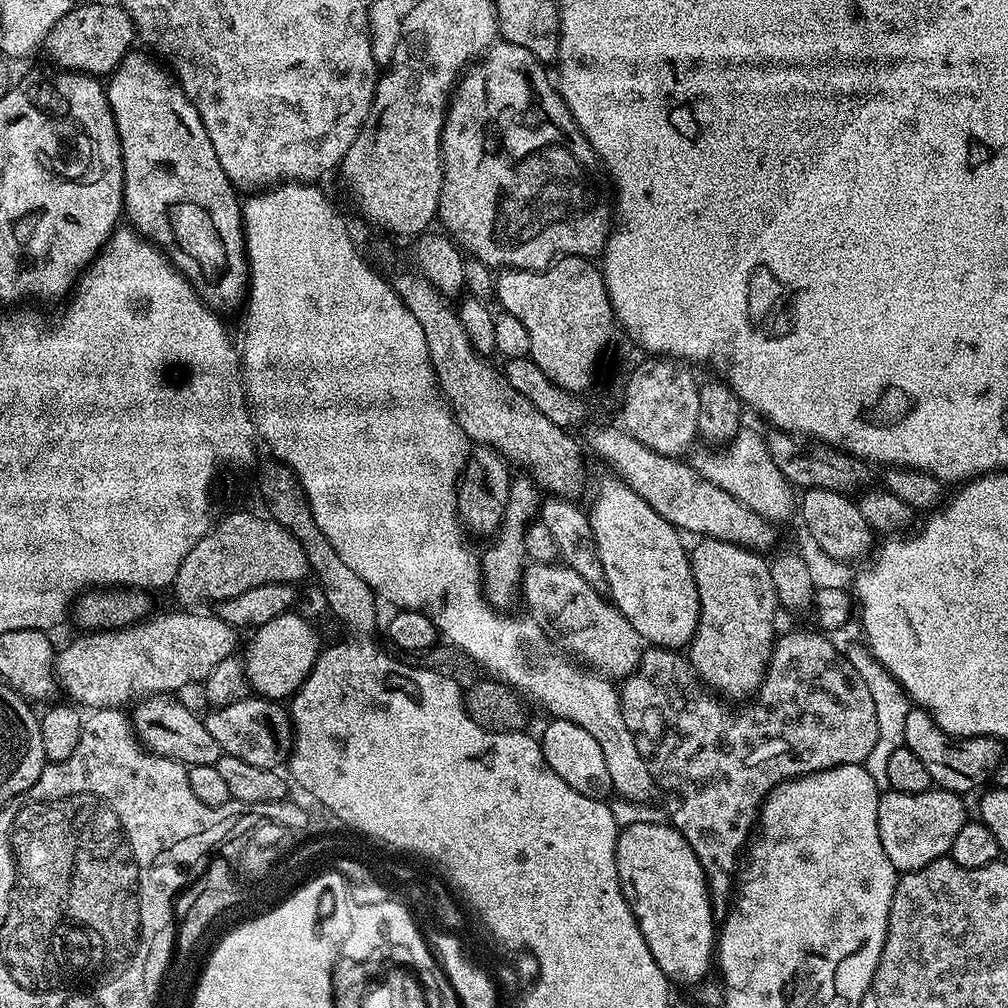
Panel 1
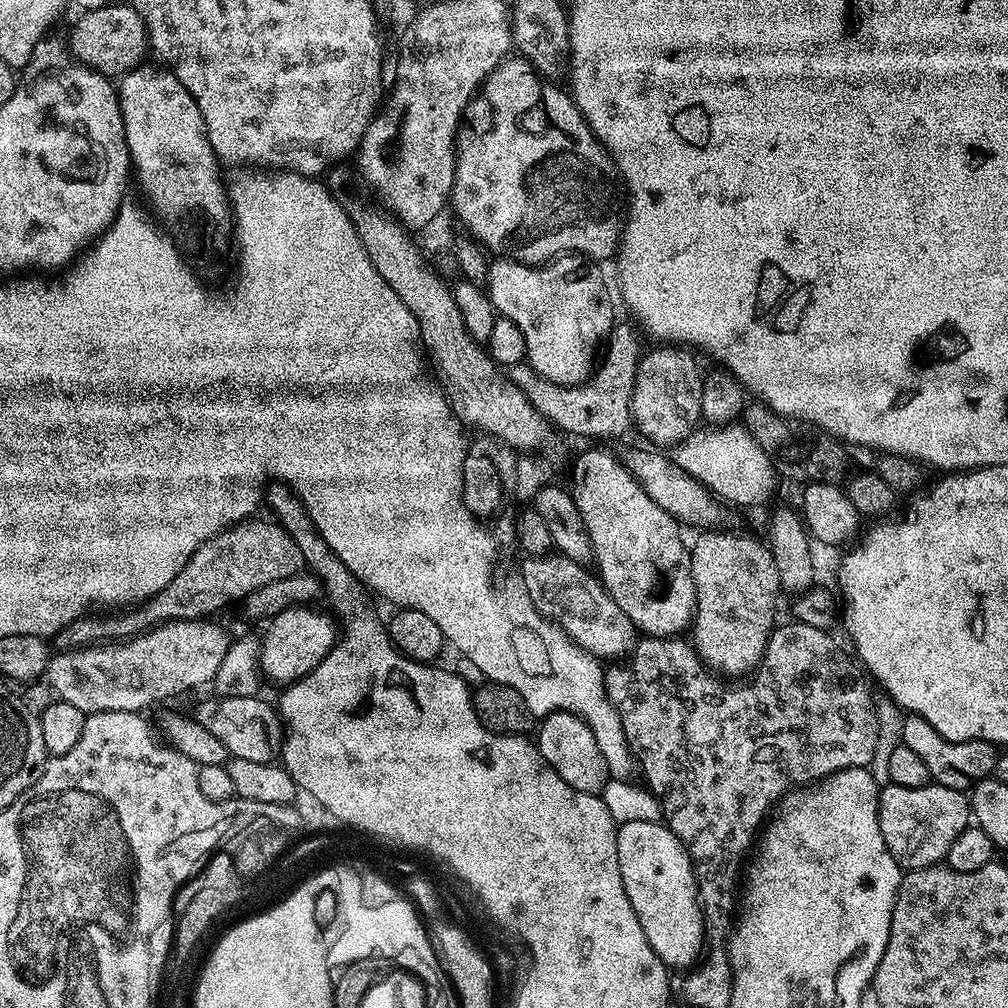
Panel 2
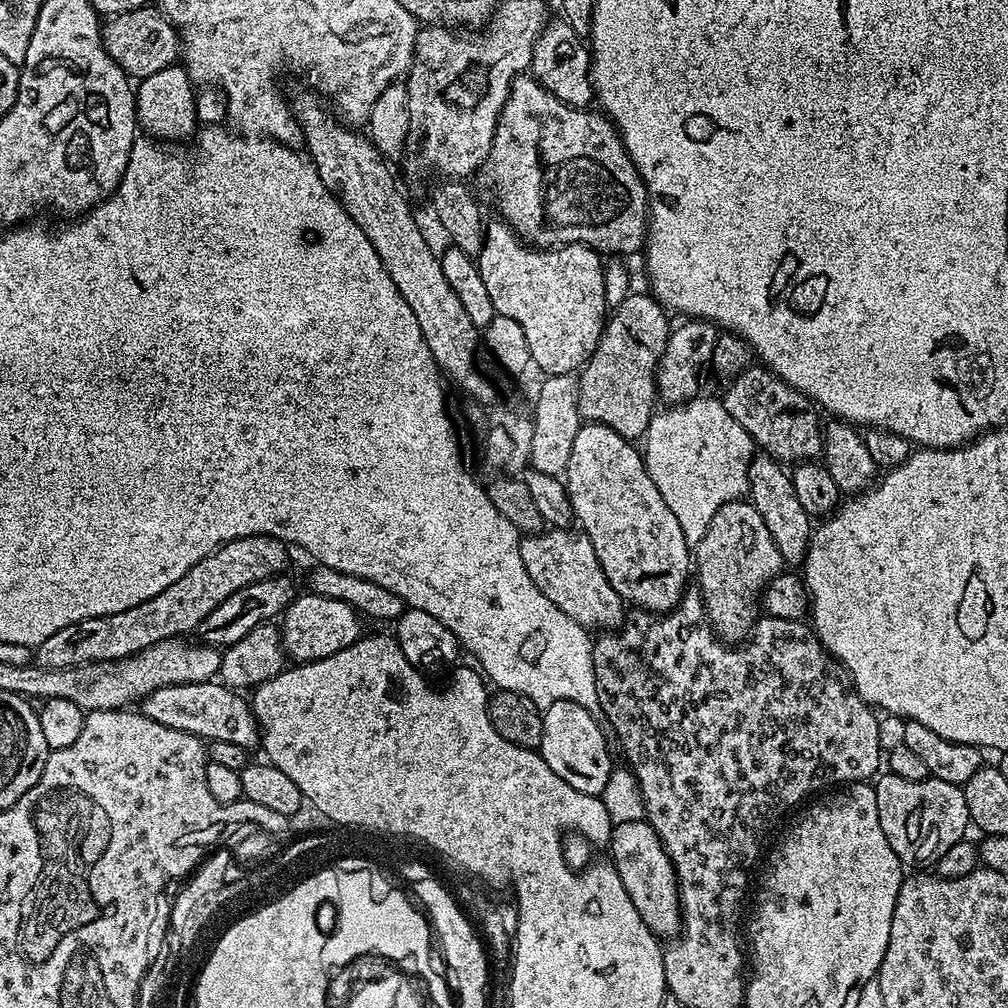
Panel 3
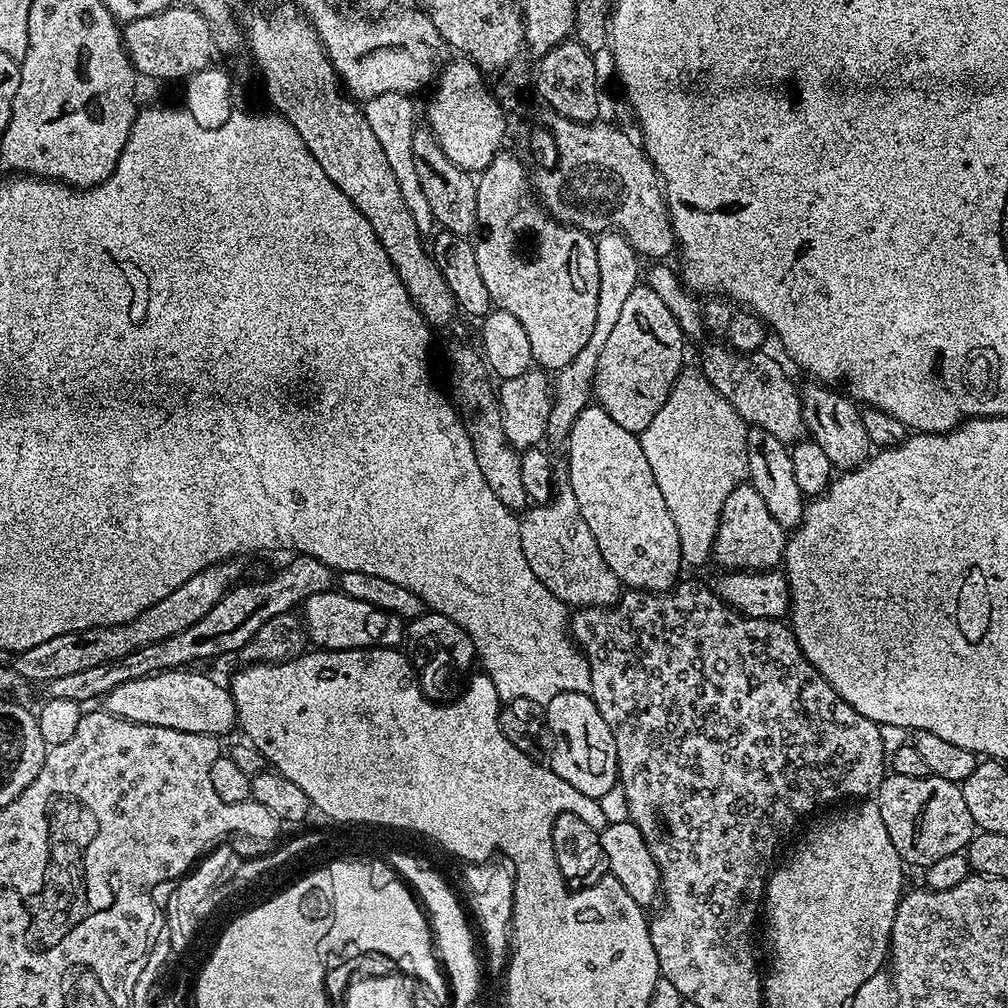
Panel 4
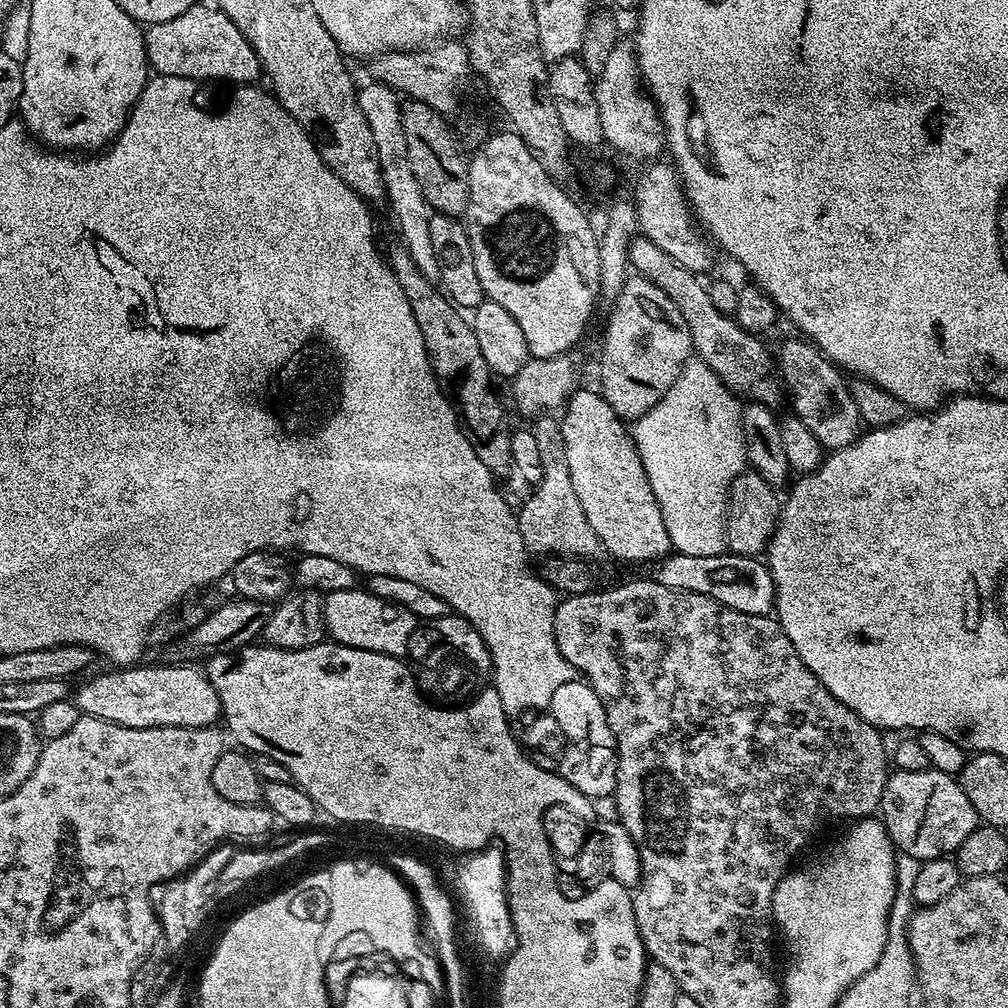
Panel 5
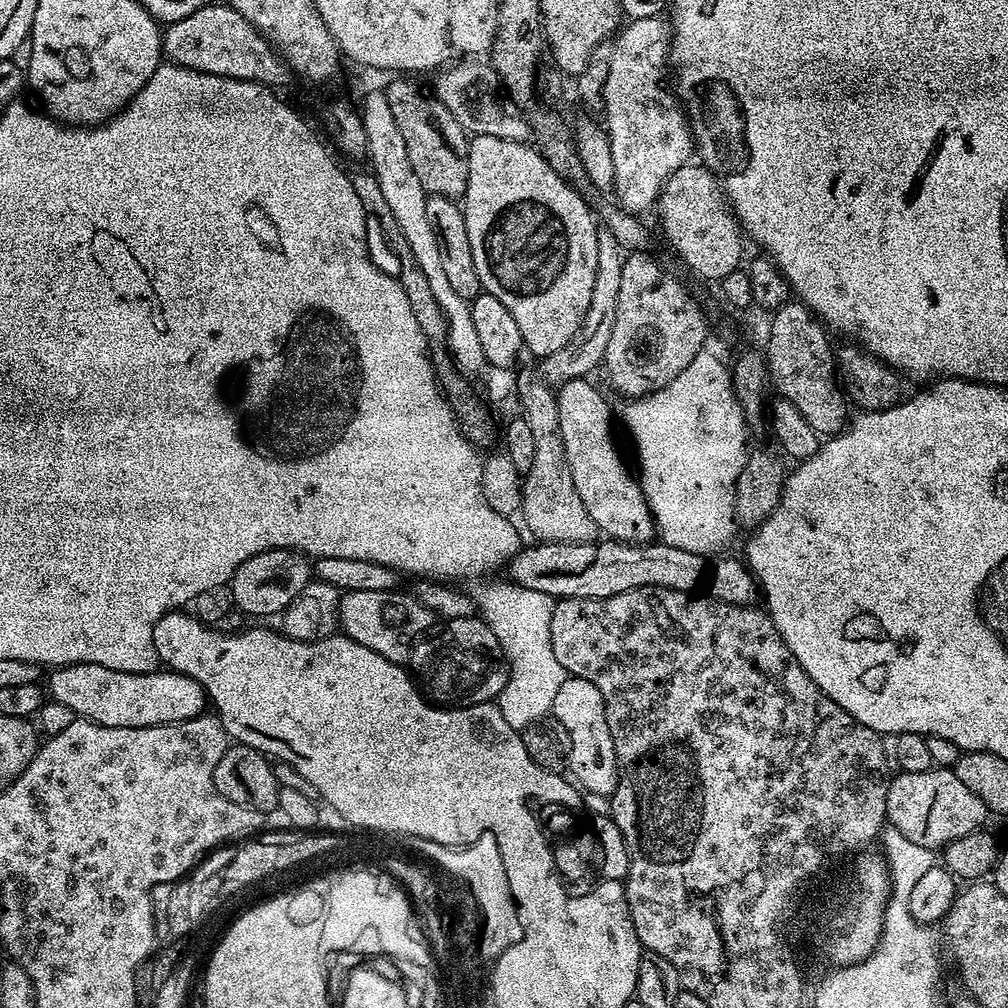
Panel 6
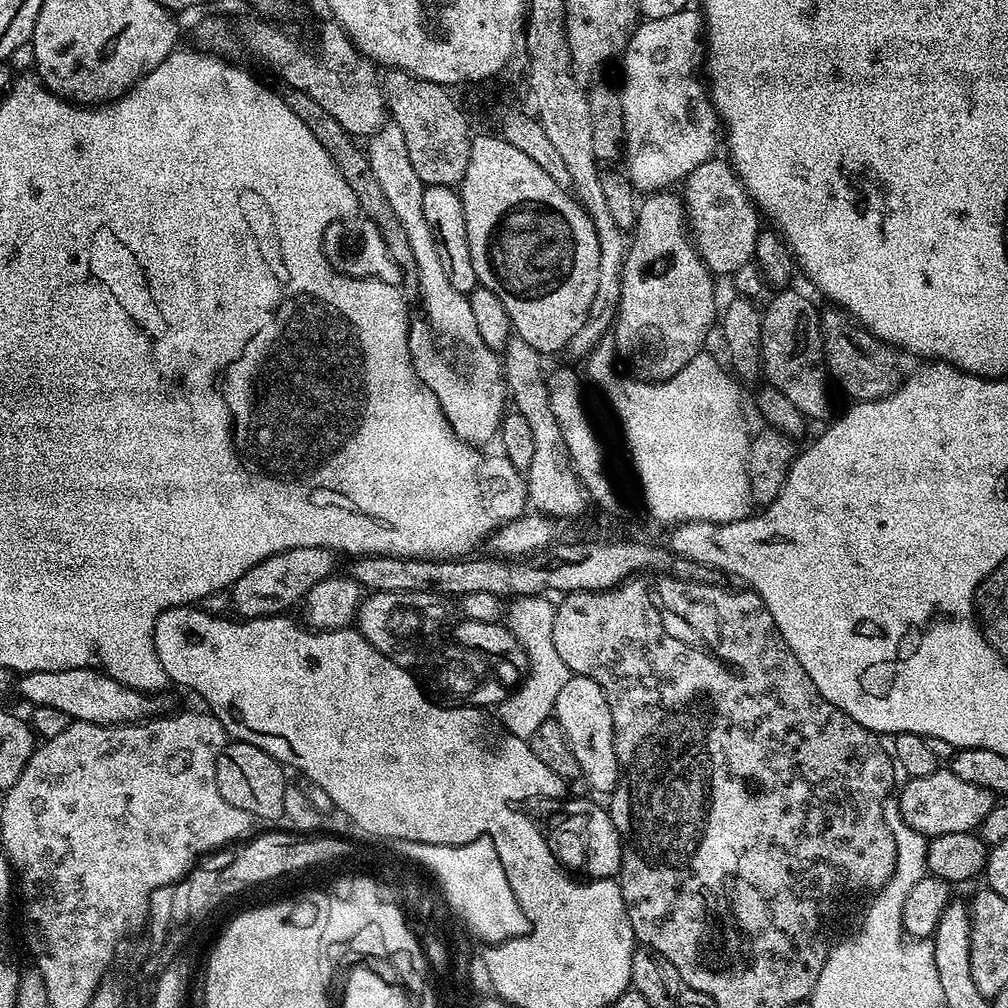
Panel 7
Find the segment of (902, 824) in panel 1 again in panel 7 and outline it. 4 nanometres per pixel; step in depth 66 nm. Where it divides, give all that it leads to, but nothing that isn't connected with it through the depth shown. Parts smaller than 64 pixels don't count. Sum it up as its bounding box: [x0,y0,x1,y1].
[898,770,998,838]

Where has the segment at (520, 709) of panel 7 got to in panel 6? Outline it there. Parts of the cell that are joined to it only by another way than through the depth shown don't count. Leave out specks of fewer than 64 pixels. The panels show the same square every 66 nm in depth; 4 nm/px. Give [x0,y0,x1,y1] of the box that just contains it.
[478,580,569,730]

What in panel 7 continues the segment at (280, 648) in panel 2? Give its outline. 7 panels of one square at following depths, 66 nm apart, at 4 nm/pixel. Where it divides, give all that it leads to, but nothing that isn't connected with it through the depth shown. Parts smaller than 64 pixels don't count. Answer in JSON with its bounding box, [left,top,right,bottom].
[354,592,453,669]

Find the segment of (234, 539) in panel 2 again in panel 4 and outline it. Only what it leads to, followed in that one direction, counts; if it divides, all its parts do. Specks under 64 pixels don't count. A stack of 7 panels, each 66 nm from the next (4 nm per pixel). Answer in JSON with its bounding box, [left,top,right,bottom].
[15,563,241,686]

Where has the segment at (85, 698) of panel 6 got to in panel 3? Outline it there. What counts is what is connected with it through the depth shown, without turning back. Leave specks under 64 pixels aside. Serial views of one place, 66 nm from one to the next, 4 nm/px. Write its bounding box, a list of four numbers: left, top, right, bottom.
[142,680,262,750]

